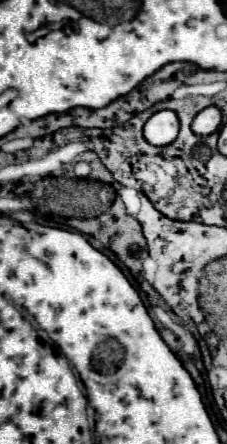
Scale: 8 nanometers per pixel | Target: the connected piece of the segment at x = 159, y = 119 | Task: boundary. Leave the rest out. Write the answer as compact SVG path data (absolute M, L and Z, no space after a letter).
M160 110L144 124L144 138L152 146L168 146L176 140L178 128L178 116L172 110Z

